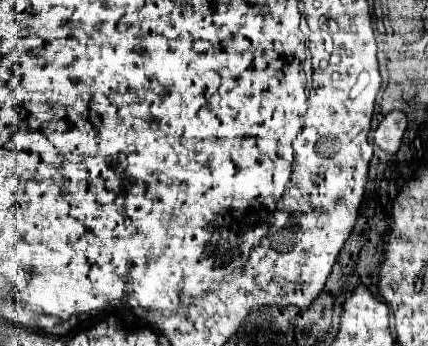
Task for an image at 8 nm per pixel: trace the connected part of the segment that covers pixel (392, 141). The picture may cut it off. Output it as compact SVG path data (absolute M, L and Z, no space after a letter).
M402 111L388 113L374 131L374 143L388 155L394 155L402 143L402 135L406 131L406 115Z

